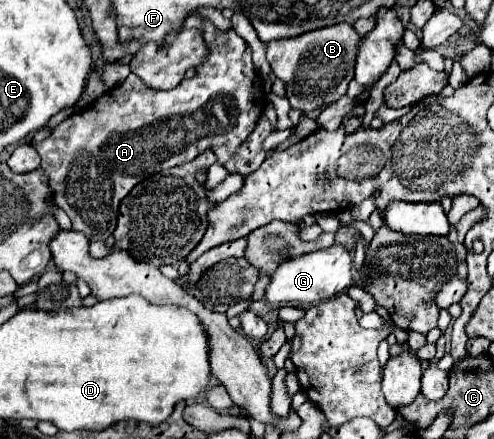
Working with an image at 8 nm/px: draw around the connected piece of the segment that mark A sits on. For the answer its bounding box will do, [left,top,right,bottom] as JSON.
[34,20,264,240]

